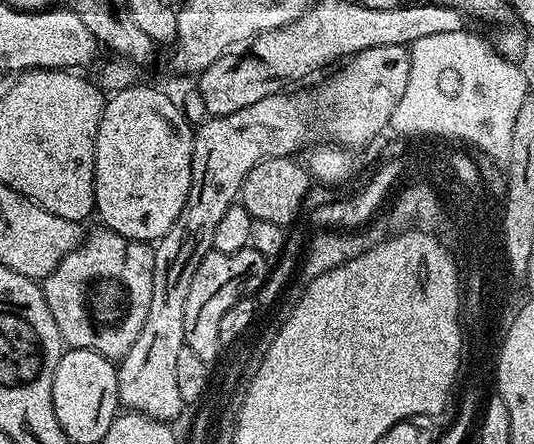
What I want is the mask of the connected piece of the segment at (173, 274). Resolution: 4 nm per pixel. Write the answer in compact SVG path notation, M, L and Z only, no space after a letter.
M391 45L390 47L370 47L366 51L356 54L355 57L347 58L343 62L344 70L341 73L336 73L329 79L328 85L321 87L317 93L288 93L289 91L281 91L270 95L266 99L258 99L258 103L250 103L250 107L242 107L242 111L234 111L234 115L222 115L221 117L209 116L208 122L205 125L196 125L194 136L192 138L192 186L188 192L186 203L182 207L182 211L178 215L178 219L174 219L174 227L170 227L170 231L166 231L166 235L160 238L155 246L154 252L154 287L150 291L150 311L146 311L146 323L142 327L142 331L138 335L138 339L134 339L134 347L130 347L130 351L125 357L120 358L116 374L118 375L118 395L120 396L121 406L125 410L134 413L144 413L148 417L155 417L158 421L165 423L175 422L175 417L179 415L183 409L186 409L186 402L182 399L182 395L178 395L178 378L177 364L178 351L186 348L184 343L184 324L186 323L186 294L190 291L190 283L194 279L194 271L198 271L198 267L202 263L202 259L207 253L213 252L212 244L214 243L214 227L218 227L219 220L222 215L226 215L226 211L231 205L237 204L240 188L246 179L246 175L250 175L252 168L259 161L265 161L267 157L292 157L300 148L315 146L318 142L330 142L337 147L343 147L349 151L356 151L359 145L368 145L383 129L389 128L392 120L392 112L394 107L398 107L398 99L402 99L402 94L406 91L406 82L410 79L410 59L412 58L409 46L406 45Z

